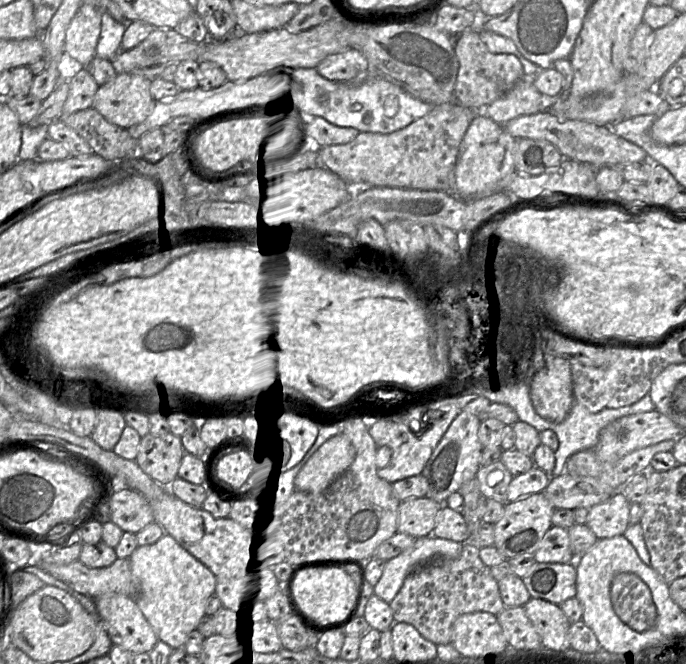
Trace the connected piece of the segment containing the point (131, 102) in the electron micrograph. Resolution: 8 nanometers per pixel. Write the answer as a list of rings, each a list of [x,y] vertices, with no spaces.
[[[120,73],[99,87],[92,108],[112,124],[128,129],[152,112],[156,101],[150,93],[152,81],[139,75]]]

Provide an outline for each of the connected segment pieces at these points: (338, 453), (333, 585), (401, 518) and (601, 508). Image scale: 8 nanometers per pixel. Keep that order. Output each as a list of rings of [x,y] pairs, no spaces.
[[[338,434],[324,442],[296,478],[296,491],[324,492],[353,463],[356,449],[350,439]]]
[[[340,568],[309,569],[300,572],[292,587],[296,607],[317,632],[344,622],[350,615],[356,596],[352,578]]]
[[[428,497],[402,501],[398,509],[398,532],[416,539],[431,536],[442,505]]]
[[[621,490],[616,491],[607,501],[589,508],[585,524],[598,539],[621,536],[631,525],[630,504]]]

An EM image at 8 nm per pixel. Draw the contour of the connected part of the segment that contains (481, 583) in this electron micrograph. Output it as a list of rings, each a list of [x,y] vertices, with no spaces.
[[[466,542],[458,558],[435,559],[408,575],[389,604],[394,622],[413,626],[424,639],[435,645],[446,645],[451,642],[451,628],[460,615],[487,612],[497,616],[505,607],[498,582],[481,561],[479,550],[473,543]]]

